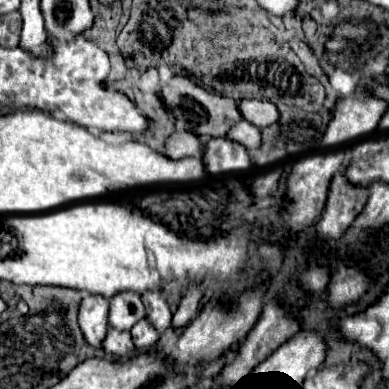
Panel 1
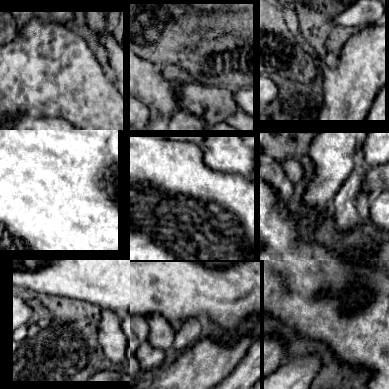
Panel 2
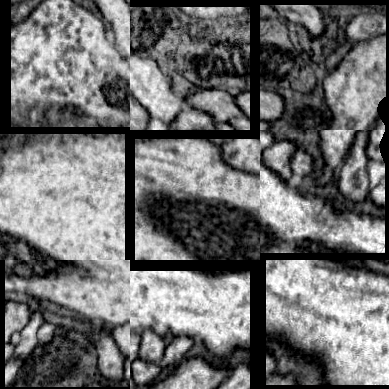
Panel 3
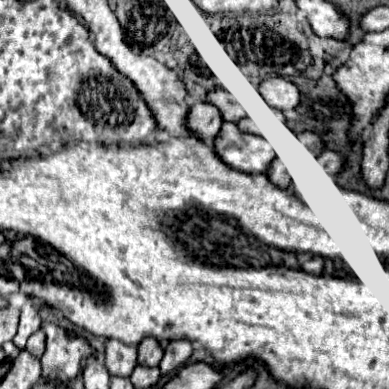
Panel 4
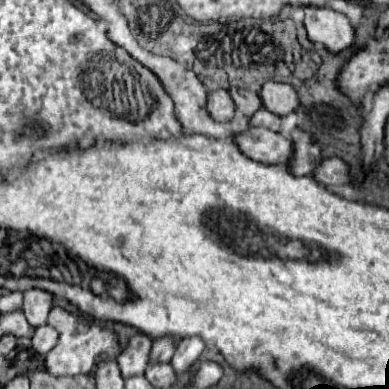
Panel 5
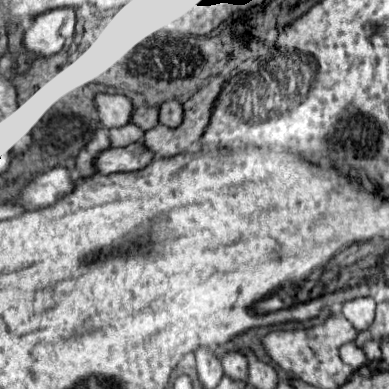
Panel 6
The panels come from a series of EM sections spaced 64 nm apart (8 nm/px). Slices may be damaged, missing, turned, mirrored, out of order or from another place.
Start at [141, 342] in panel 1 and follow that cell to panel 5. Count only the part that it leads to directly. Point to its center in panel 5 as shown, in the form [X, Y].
[160, 375]

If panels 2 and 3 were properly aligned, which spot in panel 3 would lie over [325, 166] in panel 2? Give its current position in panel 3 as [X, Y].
[322, 157]

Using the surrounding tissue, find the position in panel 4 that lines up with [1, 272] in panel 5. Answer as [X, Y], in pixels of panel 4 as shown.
[0, 273]

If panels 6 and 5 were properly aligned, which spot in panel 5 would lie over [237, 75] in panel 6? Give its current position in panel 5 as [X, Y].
[157, 68]

